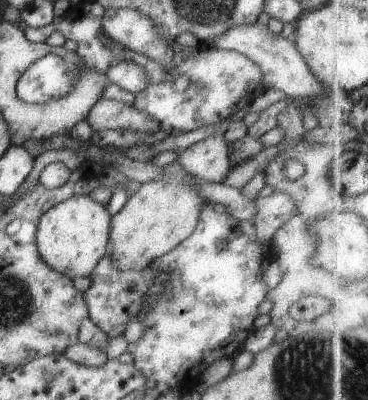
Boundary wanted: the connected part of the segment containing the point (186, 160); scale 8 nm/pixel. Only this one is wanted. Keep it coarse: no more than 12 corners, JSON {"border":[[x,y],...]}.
{"border":[[209,136],[181,150],[187,174],[224,183],[229,143]]}

